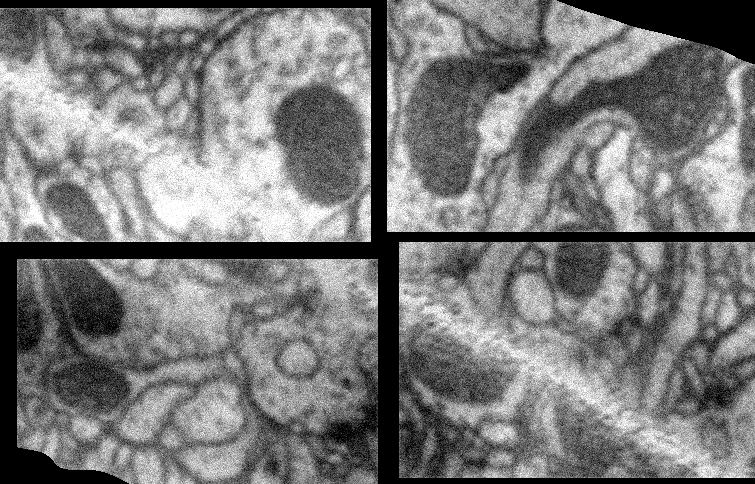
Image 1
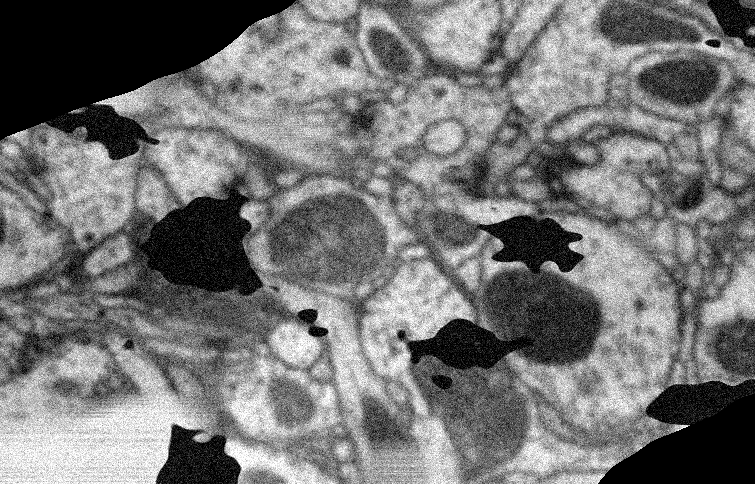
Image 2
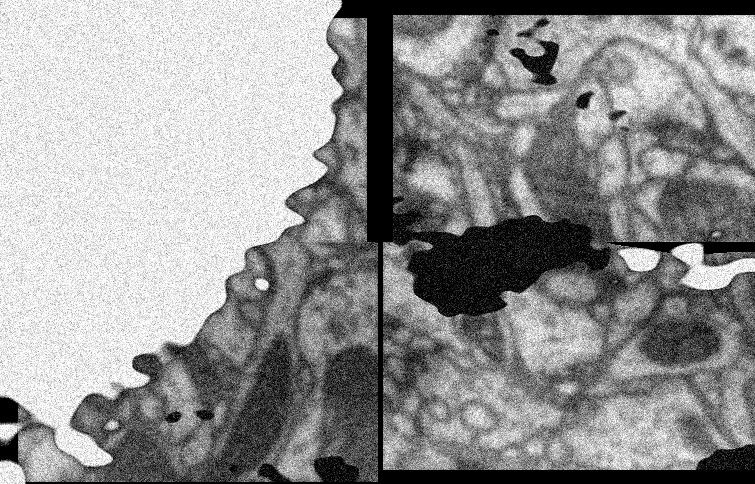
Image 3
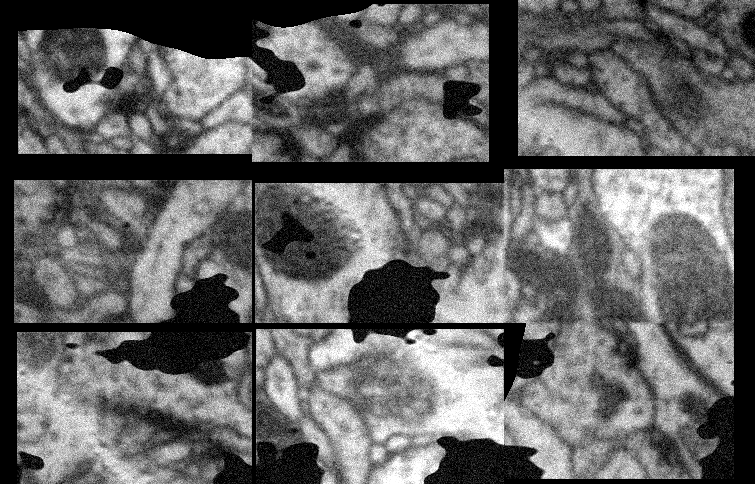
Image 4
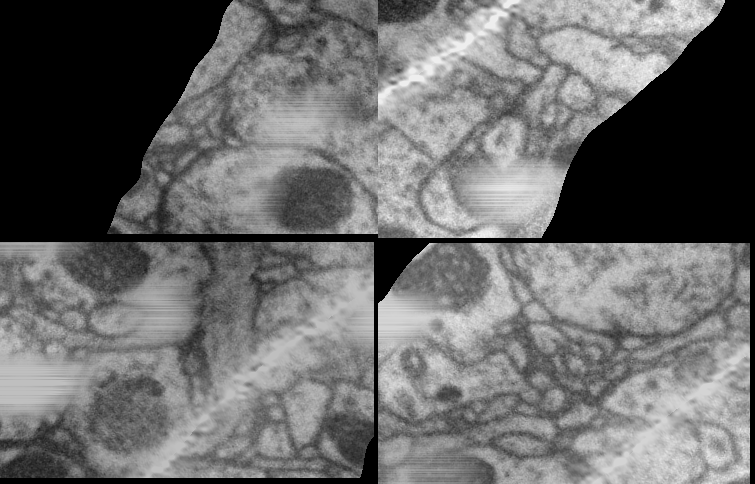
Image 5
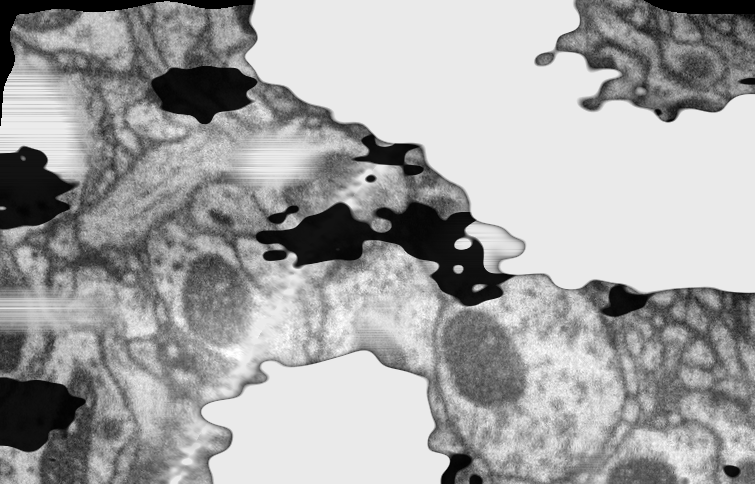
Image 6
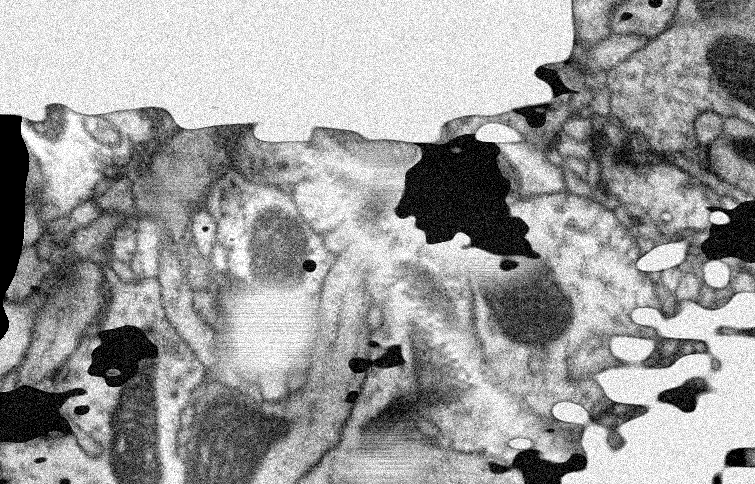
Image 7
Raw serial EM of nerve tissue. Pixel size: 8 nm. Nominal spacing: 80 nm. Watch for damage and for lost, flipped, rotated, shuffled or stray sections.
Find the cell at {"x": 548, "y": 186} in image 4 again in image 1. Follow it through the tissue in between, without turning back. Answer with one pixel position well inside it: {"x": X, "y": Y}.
{"x": 529, "y": 289}

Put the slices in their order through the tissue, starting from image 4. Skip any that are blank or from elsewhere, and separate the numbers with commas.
4, 3, 2, 1, 7, 6, 5

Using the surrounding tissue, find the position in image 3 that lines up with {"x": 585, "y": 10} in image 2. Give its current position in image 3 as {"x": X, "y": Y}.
{"x": 666, "y": 395}

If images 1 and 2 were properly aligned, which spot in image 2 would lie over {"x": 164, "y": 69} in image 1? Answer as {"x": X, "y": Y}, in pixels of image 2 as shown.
{"x": 702, "y": 250}

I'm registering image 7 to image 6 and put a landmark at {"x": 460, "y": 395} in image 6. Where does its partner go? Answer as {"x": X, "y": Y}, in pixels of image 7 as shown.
{"x": 501, "y": 333}

